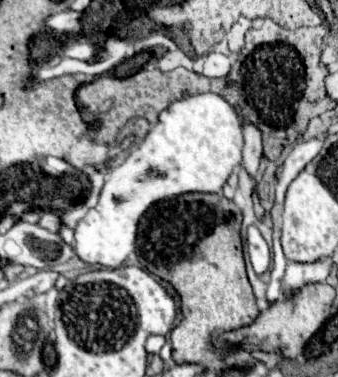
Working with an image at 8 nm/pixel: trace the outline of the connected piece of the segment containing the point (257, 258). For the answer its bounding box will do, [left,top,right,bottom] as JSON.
[246,226,272,274]

